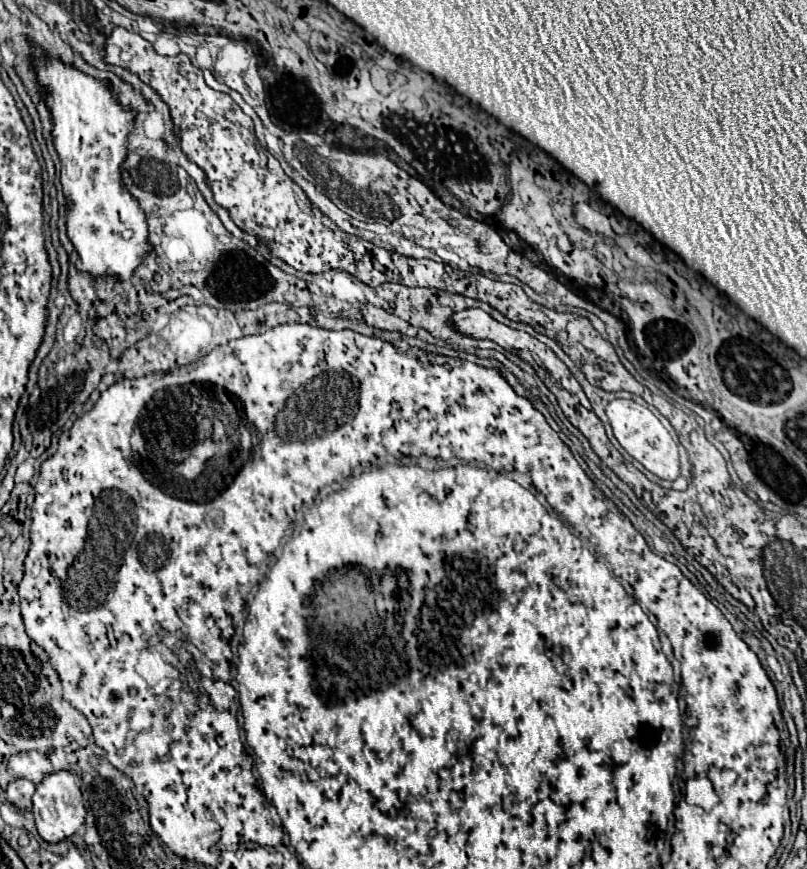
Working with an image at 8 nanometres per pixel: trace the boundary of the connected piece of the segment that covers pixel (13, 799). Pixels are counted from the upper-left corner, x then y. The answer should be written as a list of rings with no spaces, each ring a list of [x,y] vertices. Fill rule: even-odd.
[[[13,779],[7,787],[7,799],[9,803],[13,803],[17,809],[21,811],[29,811],[31,809],[31,795],[35,791],[35,785],[27,779]]]

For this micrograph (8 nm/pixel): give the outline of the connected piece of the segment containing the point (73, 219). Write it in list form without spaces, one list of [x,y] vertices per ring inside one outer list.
[[[39,53],[37,59],[39,65],[39,81],[47,89],[47,107],[51,109],[53,115],[53,141],[55,149],[61,159],[61,185],[65,191],[65,197],[71,201],[69,207],[69,219],[67,219],[67,233],[71,243],[75,245],[79,253],[77,269],[79,271],[89,271],[91,275],[117,275],[121,279],[129,279],[133,269],[141,263],[143,255],[149,251],[147,243],[147,223],[145,215],[139,209],[137,201],[123,191],[121,187],[121,175],[119,175],[119,165],[123,163],[127,155],[127,135],[133,127],[133,111],[125,111],[113,97],[111,89],[107,83],[97,81],[89,75],[83,75],[75,67],[63,65],[61,61],[45,59]]]

